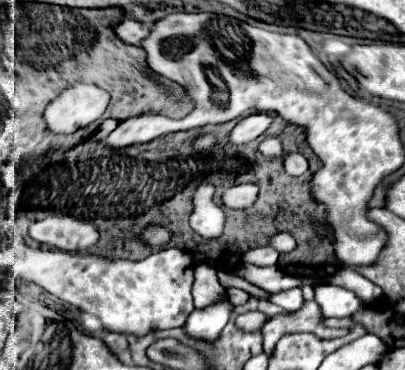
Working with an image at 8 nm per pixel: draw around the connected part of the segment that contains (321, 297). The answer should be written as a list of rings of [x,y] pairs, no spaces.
[[[318,284],[314,292],[316,292],[316,302],[322,306],[324,318],[344,318],[366,306],[362,300],[354,298],[354,294],[338,286]]]

